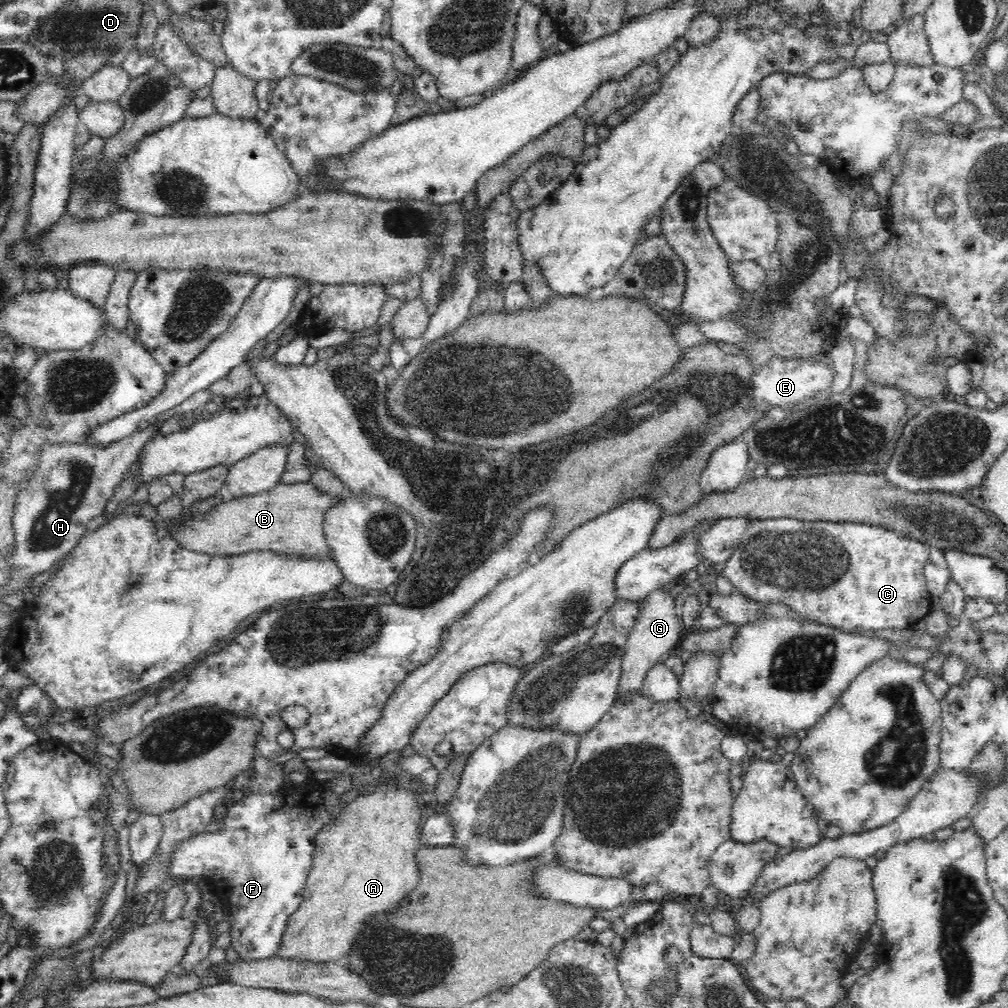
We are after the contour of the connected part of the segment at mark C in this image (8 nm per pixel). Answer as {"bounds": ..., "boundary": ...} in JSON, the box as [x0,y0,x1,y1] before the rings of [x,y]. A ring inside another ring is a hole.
{"bounds":[723,519,932,632],"boundary":[[[757,519],[744,529],[723,576],[748,600],[786,603],[796,613],[844,632],[854,627],[907,629],[932,611],[923,573],[932,548],[867,523]]]}

